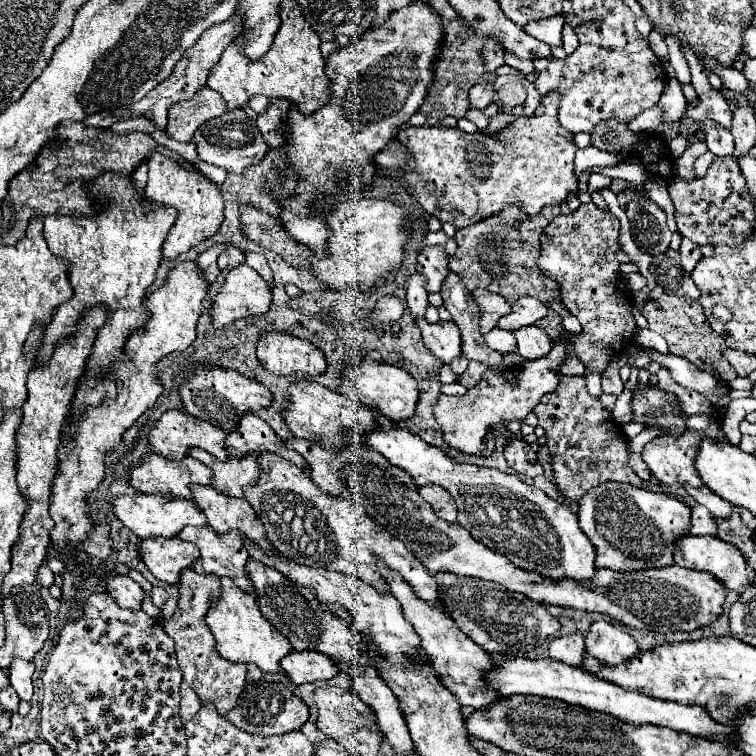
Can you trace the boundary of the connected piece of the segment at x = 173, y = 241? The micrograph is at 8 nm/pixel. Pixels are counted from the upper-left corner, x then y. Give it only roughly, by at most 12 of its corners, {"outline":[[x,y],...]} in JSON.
{"outline":[[151,156],[145,204],[171,206],[163,242],[175,260],[223,222],[219,186]]}

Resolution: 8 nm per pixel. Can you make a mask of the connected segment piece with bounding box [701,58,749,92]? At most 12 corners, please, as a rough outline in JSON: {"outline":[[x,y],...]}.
{"outline":[[701,58],[707,72],[721,78],[723,88],[747,92],[749,82],[739,70]]}

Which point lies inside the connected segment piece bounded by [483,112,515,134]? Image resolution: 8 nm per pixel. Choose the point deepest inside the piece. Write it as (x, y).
(499, 121)

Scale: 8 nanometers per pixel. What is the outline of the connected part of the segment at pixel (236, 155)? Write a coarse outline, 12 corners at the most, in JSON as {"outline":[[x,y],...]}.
{"outline":[[245,110],[203,122],[199,160],[235,174],[267,144]]}

